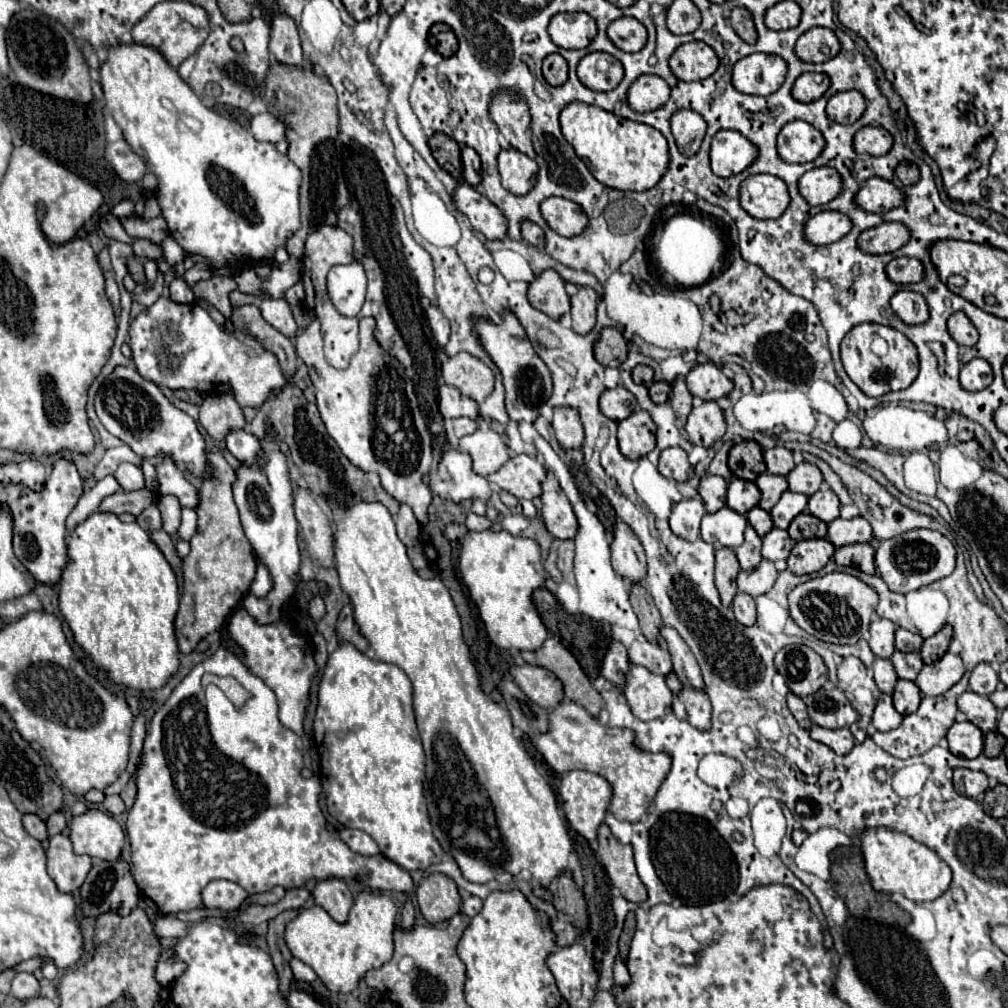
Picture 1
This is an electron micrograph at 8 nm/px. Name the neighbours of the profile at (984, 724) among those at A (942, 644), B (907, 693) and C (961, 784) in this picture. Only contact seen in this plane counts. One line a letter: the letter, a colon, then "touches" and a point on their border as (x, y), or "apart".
A: apart
B: apart
C: apart

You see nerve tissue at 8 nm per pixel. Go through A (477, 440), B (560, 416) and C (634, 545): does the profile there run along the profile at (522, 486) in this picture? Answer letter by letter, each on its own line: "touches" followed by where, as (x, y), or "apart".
A: touches (500, 468)
B: apart
C: apart

